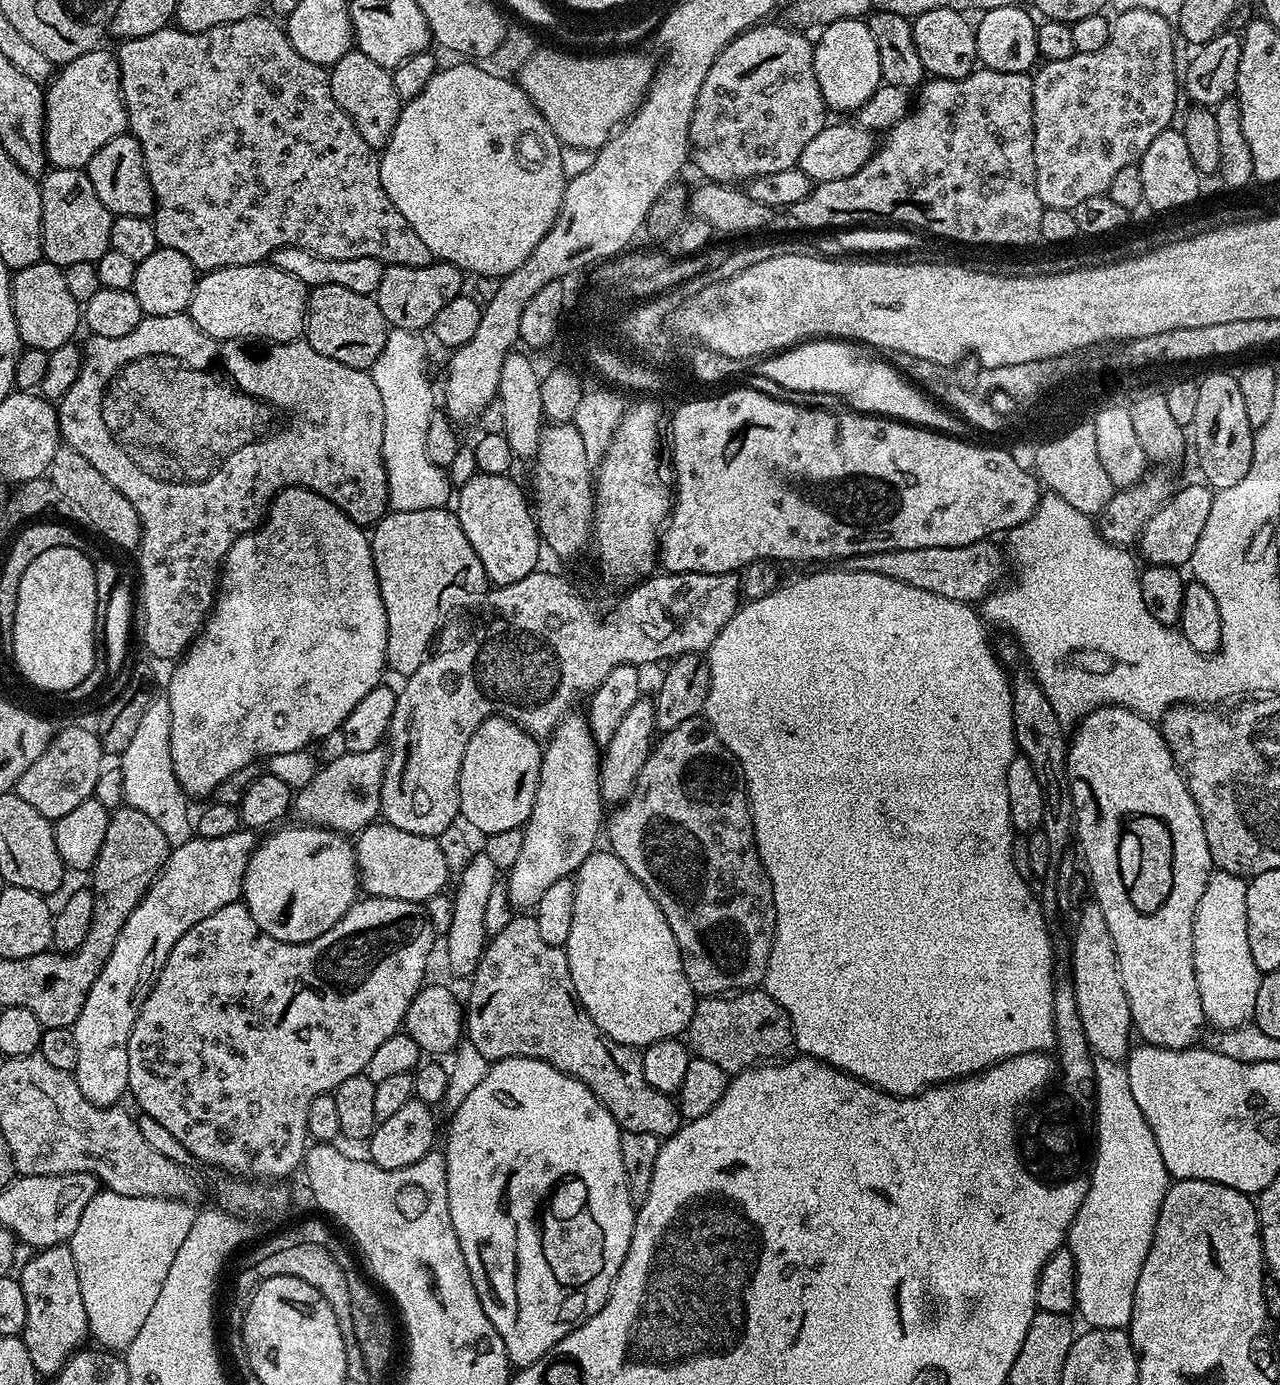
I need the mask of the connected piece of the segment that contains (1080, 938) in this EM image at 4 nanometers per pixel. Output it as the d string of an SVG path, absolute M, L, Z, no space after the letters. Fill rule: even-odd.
M1088 902L1076 920L1070 983L1078 1002L1078 1018L1082 1022L1087 1047L1092 1047L1101 1059L1123 1061L1130 1051L1128 1035L1131 1037L1134 1032L1132 1015L1118 970L1114 938L1110 938L1110 926L1106 926L1106 914L1102 914L1094 902Z

